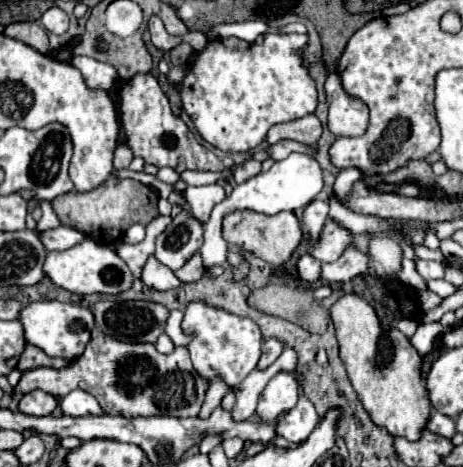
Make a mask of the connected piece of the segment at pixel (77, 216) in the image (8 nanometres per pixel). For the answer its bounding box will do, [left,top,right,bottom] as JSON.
[53,176,159,242]

